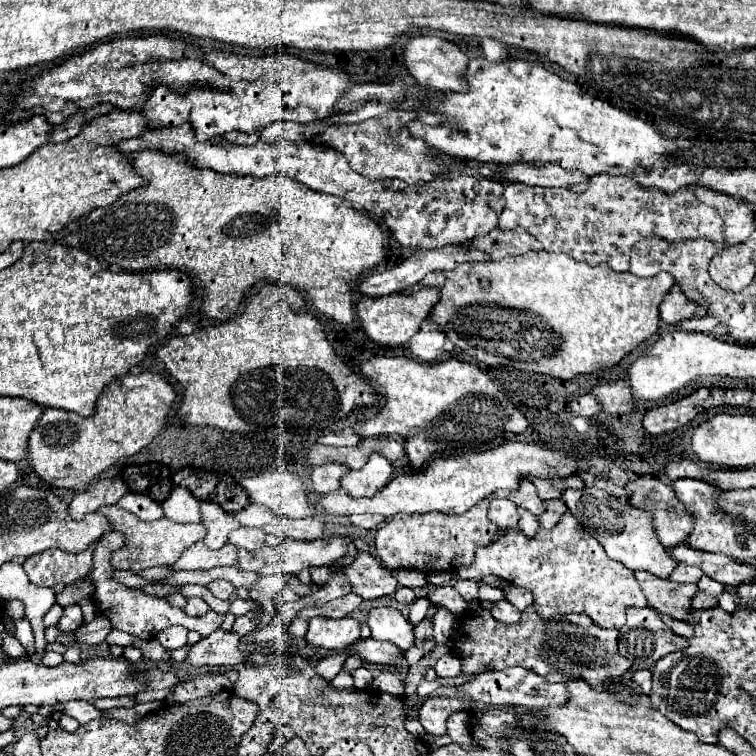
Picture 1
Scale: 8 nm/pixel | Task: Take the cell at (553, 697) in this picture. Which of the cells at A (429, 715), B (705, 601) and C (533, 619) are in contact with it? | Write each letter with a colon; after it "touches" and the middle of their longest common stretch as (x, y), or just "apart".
A: touches (462, 698)
B: apart
C: touches (527, 670)

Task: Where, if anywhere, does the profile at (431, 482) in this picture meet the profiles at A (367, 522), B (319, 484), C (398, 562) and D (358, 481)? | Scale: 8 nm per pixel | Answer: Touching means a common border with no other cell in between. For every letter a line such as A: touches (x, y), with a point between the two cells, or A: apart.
A: touches (370, 513)
B: touches (330, 492)
C: touches (437, 511)
D: touches (366, 496)

